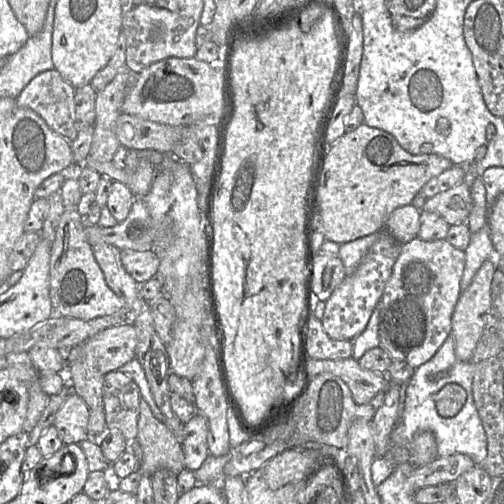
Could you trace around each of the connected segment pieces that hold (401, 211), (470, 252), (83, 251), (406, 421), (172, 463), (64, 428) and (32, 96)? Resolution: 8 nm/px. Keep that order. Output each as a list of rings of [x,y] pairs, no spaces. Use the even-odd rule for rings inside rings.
[[[413,205],[395,209],[386,219],[384,229],[401,245],[418,236],[421,210]]]
[[[488,226],[471,234],[470,242],[465,253],[465,266],[460,283],[460,293],[471,283],[481,265],[489,259],[495,259],[496,254],[488,232]]]
[[[65,207],[50,250],[50,298],[54,313],[82,320],[110,315],[123,307],[123,302],[106,283],[85,235],[85,220],[76,207]]]
[[[449,335],[436,354],[416,368],[410,378],[404,410],[392,432],[392,447],[409,451],[414,435],[418,431],[430,430],[435,436],[439,457],[465,454],[477,466],[482,466],[487,457],[487,438],[473,398],[473,373],[470,361],[456,357],[455,341]],[[430,374],[437,374],[435,381],[429,380]]]
[[[141,397],[136,441],[142,450],[140,471],[149,476],[161,469],[179,475],[185,468],[184,453],[179,440],[164,422],[152,413]]]
[[[71,391],[57,411],[53,425],[63,444],[80,444],[88,438],[90,409],[85,401]]]
[[[55,70],[36,75],[15,98],[17,104],[36,112],[56,133],[72,142],[78,133],[75,88]]]

